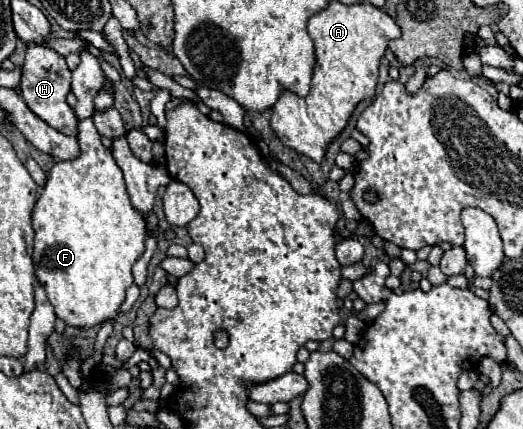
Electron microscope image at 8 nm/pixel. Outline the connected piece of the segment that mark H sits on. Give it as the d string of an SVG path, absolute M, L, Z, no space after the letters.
M28 45L26 59L22 65L22 81L20 81L20 95L24 97L26 105L50 127L62 131L64 135L76 135L78 119L66 103L66 95L70 93L70 69L60 53L44 45Z

